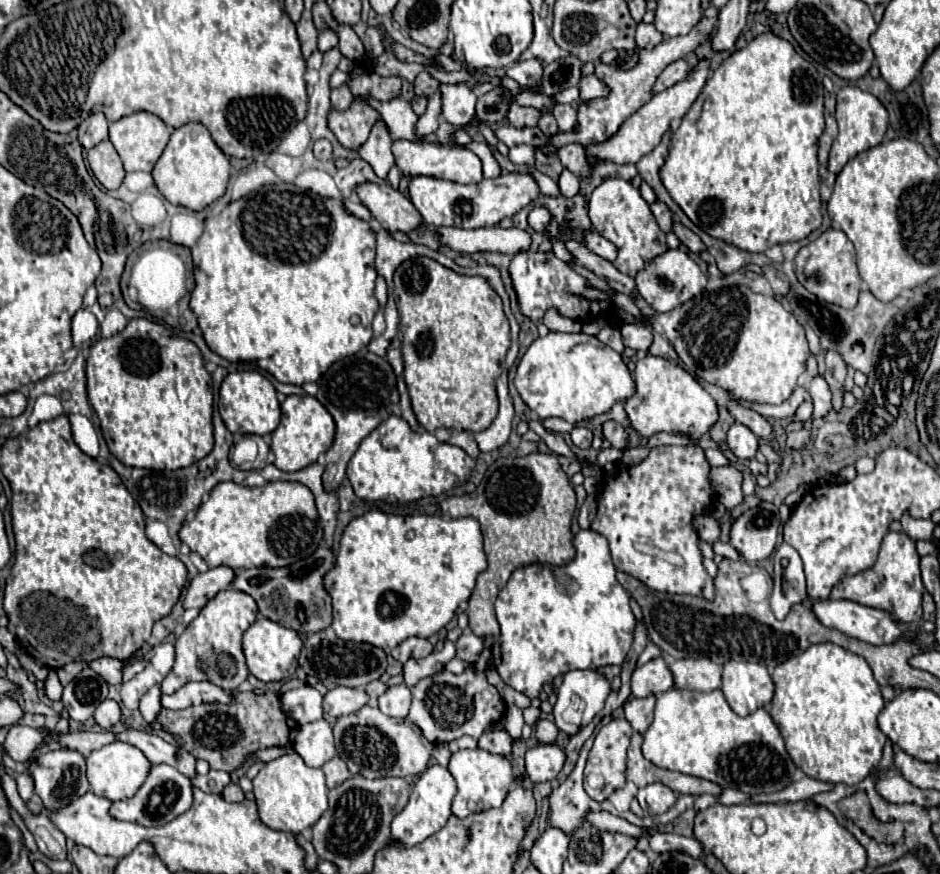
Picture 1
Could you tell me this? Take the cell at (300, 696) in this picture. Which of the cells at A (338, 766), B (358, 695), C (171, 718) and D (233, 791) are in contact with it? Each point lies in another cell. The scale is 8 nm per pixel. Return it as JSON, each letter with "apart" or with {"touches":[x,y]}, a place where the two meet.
{"A":"apart","B":{"touches":[323,708]},"C":{"touches":[285,713]},"D":"apart"}

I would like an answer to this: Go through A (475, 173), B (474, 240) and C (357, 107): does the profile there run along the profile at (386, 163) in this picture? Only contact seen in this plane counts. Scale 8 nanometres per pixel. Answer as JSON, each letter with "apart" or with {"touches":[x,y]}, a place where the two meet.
{"A":{"touches":[391,152]},"B":"apart","C":{"touches":[368,134]}}

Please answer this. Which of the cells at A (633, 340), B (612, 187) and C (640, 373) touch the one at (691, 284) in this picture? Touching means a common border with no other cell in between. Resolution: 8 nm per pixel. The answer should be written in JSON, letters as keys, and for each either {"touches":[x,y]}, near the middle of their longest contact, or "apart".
{"A":"apart","B":{"touches":[649,262]},"C":"apart"}

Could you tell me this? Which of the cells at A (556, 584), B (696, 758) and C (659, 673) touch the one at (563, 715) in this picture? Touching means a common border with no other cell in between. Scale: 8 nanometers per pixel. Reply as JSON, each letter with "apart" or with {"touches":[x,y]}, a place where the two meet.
{"A":{"touches":[579,669]},"B":"apart","C":"apart"}

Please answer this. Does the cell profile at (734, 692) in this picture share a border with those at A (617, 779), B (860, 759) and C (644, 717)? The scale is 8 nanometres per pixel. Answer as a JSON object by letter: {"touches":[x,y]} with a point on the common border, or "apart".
{"A":"apart","B":{"touches":[774,690]},"C":"apart"}

